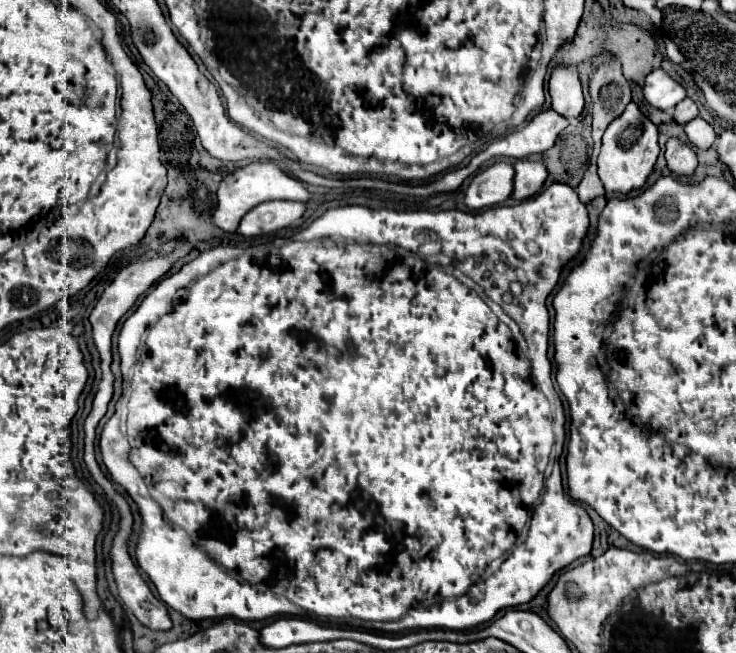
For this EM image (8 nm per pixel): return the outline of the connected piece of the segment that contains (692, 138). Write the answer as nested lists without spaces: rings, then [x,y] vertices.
[[[694,118],[690,120],[686,126],[684,126],[684,132],[688,136],[688,142],[700,150],[708,150],[712,148],[714,140],[716,140],[716,134],[712,130],[712,126],[702,120],[702,118]]]

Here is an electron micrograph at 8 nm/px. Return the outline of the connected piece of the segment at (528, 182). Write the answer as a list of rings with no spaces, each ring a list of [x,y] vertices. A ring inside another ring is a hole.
[[[518,160],[514,164],[514,192],[512,192],[512,200],[528,200],[532,198],[544,184],[548,172],[546,166],[542,162],[530,162],[530,160]]]

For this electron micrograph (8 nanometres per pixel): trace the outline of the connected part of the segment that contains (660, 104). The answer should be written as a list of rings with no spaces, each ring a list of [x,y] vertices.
[[[654,70],[646,76],[646,82],[642,86],[642,96],[646,104],[650,104],[652,108],[668,112],[680,100],[686,98],[686,90],[676,80],[672,80],[664,70]]]

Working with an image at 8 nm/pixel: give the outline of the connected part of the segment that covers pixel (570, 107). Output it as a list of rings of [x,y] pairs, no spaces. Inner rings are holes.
[[[554,68],[550,82],[550,96],[552,96],[552,108],[564,116],[566,120],[574,120],[580,116],[584,108],[580,78],[574,68]]]

